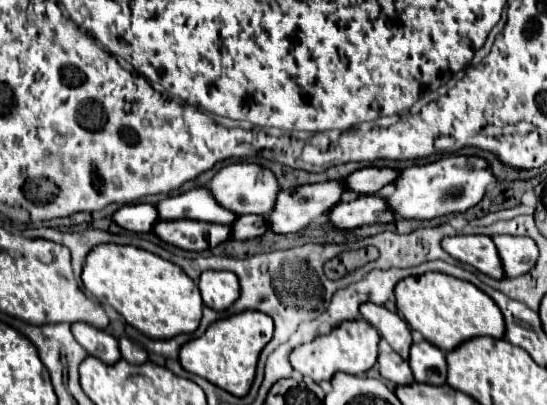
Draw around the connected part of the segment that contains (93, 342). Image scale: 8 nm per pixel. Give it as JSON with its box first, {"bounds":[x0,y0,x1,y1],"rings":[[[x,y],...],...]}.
{"bounds":[72,323,120,365],"rings":[[[74,323],[72,325],[74,339],[88,351],[88,355],[100,359],[106,365],[114,365],[120,361],[118,339],[102,329],[94,329],[88,323]]]}

